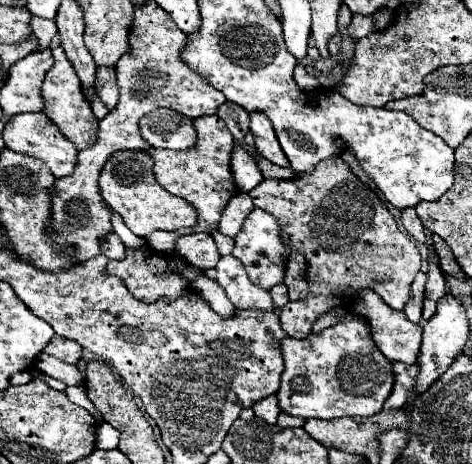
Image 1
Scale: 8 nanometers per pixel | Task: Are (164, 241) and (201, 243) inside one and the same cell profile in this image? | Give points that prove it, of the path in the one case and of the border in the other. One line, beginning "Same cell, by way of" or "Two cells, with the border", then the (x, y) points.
Two cells, with the border (175, 251), (176, 242), (178, 241), (178, 238), (180, 238), (180, 236), (186, 236), (186, 234), (200, 233), (210, 234), (212, 236)

